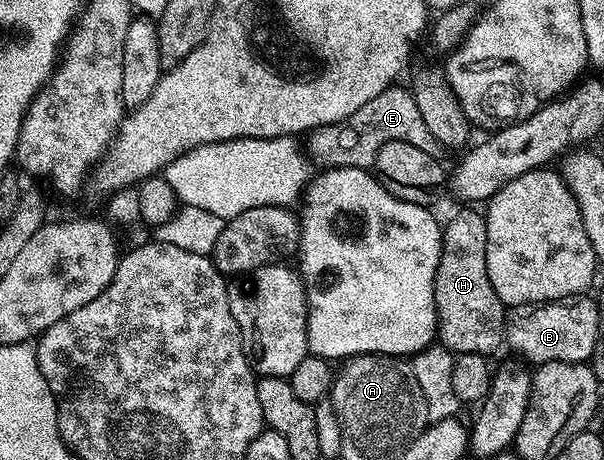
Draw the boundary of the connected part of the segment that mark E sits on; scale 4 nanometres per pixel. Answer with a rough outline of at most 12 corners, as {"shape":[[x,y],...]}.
{"shape":[[391,86],[308,132],[308,162],[372,168],[387,141],[437,155],[412,90]]}

